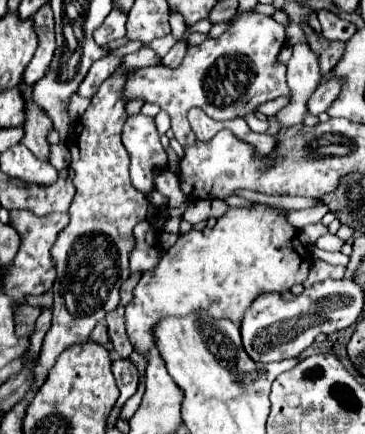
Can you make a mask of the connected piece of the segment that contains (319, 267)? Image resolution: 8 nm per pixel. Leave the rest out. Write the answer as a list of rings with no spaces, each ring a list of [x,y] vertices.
[[[313,261],[313,269],[311,269],[311,273],[309,273],[309,277],[305,279],[305,283],[303,283],[303,287],[307,289],[307,287],[311,287],[311,285],[315,285],[315,283],[319,283],[319,281],[325,281],[325,279],[329,279],[329,277],[333,279],[341,279],[344,277],[346,268],[343,266],[334,266],[329,263],[325,263],[325,261]]]

